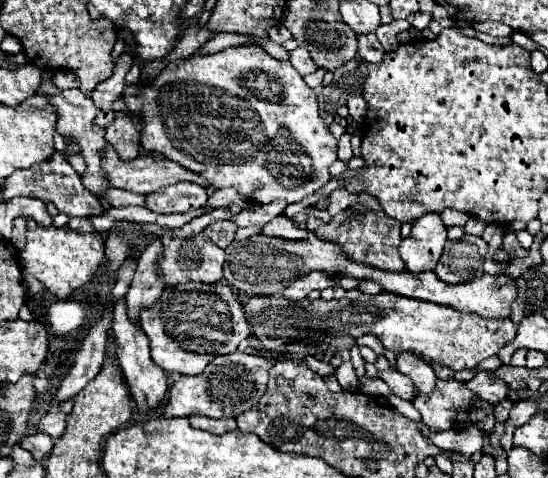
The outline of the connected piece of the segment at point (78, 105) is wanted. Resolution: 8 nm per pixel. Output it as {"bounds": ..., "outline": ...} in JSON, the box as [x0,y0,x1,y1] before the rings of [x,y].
{"bounds":[37,79,109,207],"outline":[[[43,79],[43,81],[41,81],[41,85],[39,85],[39,89],[37,89],[37,95],[45,97],[45,99],[57,109],[57,115],[59,115],[59,119],[57,119],[57,131],[59,131],[65,139],[71,137],[75,143],[79,143],[81,155],[83,155],[85,161],[87,161],[87,169],[85,169],[85,173],[83,173],[83,177],[81,177],[81,179],[83,179],[83,185],[85,185],[91,193],[95,193],[97,197],[101,197],[103,205],[107,207],[109,203],[105,201],[105,197],[101,195],[101,191],[103,191],[103,187],[107,187],[109,183],[107,183],[107,179],[105,179],[105,173],[101,171],[101,157],[99,157],[99,151],[107,147],[107,141],[105,141],[105,137],[103,137],[103,135],[105,135],[105,129],[93,125],[93,119],[95,119],[95,115],[97,115],[97,107],[95,107],[93,101],[91,101],[89,97],[85,97],[79,89],[61,91],[59,87],[53,85],[51,79]]]}

